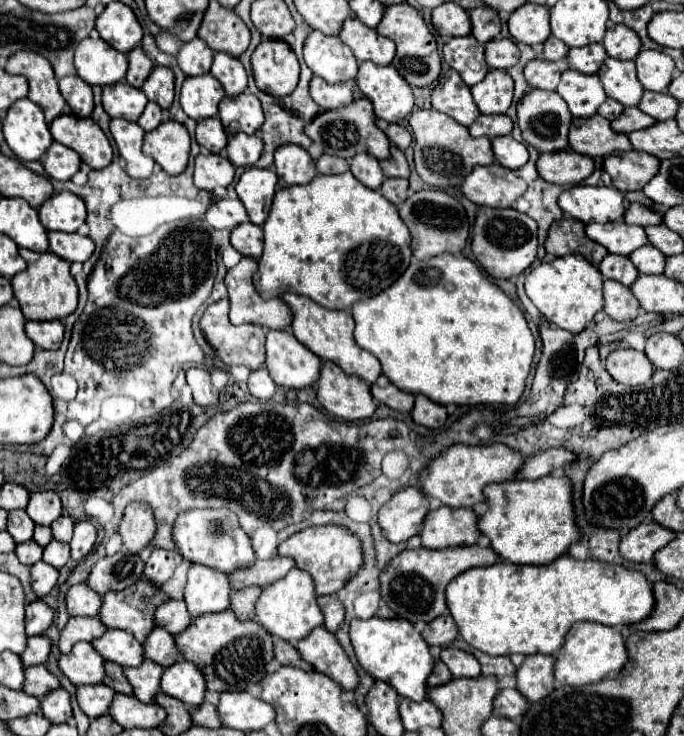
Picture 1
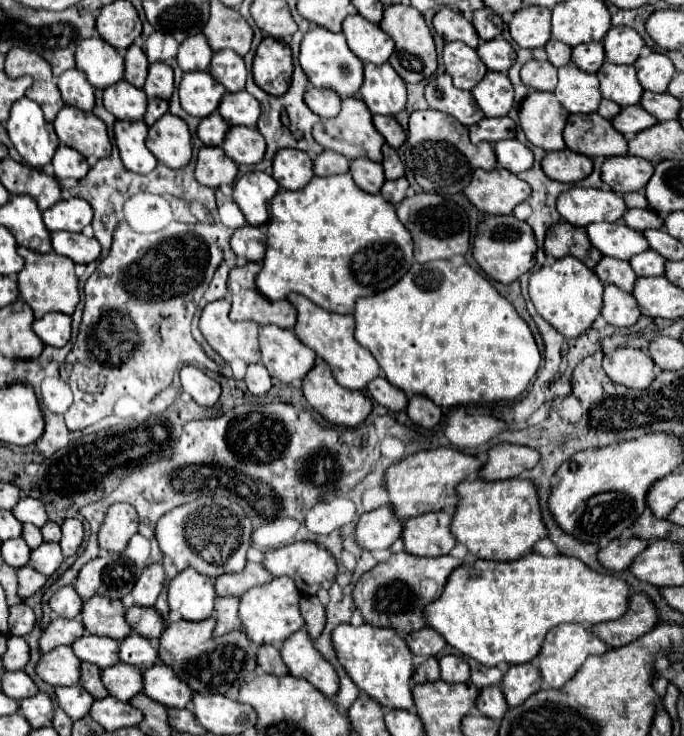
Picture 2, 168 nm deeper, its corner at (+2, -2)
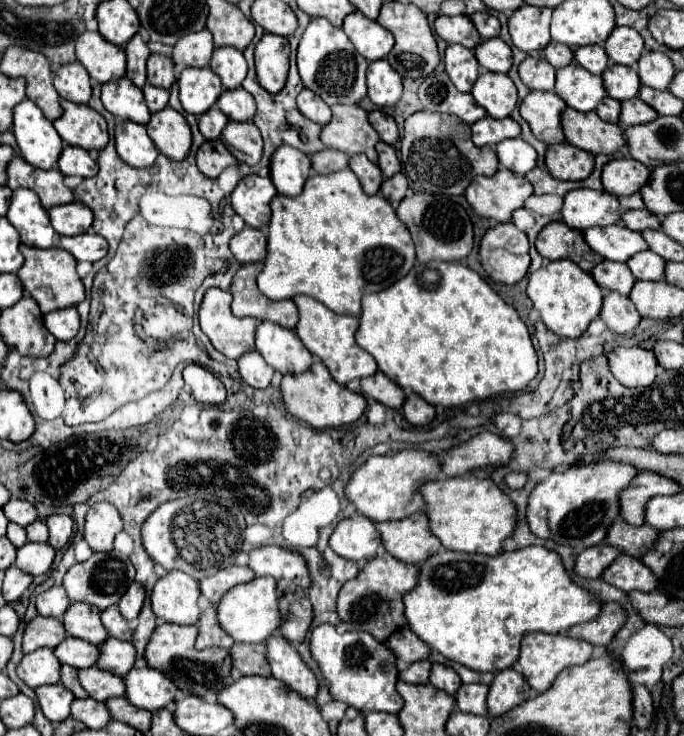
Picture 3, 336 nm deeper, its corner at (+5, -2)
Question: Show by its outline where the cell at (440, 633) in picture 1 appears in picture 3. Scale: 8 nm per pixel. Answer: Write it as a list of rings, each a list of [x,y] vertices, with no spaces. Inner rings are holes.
[[[407,627],[395,631],[395,635],[391,635],[391,639],[387,639],[387,647],[395,653],[397,659],[405,661],[405,663],[415,663],[415,661],[423,661],[429,655],[429,647],[415,639],[415,633],[409,631]]]

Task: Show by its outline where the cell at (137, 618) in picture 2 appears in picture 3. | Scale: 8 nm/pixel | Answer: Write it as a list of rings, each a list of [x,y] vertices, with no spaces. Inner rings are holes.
[[[115,605],[115,607],[109,607],[107,611],[101,613],[101,623],[103,623],[103,627],[107,629],[107,633],[109,633],[111,637],[117,637],[117,639],[123,639],[123,641],[129,641],[129,639],[131,639],[131,633],[133,633],[131,623],[125,621],[125,619],[119,615],[117,605]]]

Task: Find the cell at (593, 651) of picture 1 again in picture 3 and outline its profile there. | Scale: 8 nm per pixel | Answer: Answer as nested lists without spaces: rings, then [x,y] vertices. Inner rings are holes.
[[[529,633],[521,641],[521,653],[519,653],[519,665],[521,665],[521,675],[529,683],[531,689],[543,693],[551,687],[555,677],[573,665],[583,665],[591,659],[593,645],[587,641],[571,639],[561,633]]]

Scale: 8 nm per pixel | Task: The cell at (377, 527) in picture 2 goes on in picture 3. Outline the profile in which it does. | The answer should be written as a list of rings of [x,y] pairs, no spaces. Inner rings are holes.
[[[353,515],[337,523],[329,547],[343,559],[361,561],[375,557],[375,549],[381,545],[381,537],[375,531],[375,523],[367,517]]]

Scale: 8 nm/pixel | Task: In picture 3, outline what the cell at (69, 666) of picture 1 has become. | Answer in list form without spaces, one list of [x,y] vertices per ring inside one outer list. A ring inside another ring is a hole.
[[[39,649],[27,653],[17,665],[19,679],[25,681],[31,689],[59,683],[59,671],[61,671],[61,663],[53,655],[53,649]]]

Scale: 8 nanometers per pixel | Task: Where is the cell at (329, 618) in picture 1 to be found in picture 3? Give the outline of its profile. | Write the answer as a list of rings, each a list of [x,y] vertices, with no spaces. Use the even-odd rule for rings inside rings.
[[[287,593],[279,597],[279,609],[283,621],[279,625],[281,635],[291,643],[301,643],[313,621],[311,601],[305,593]]]

